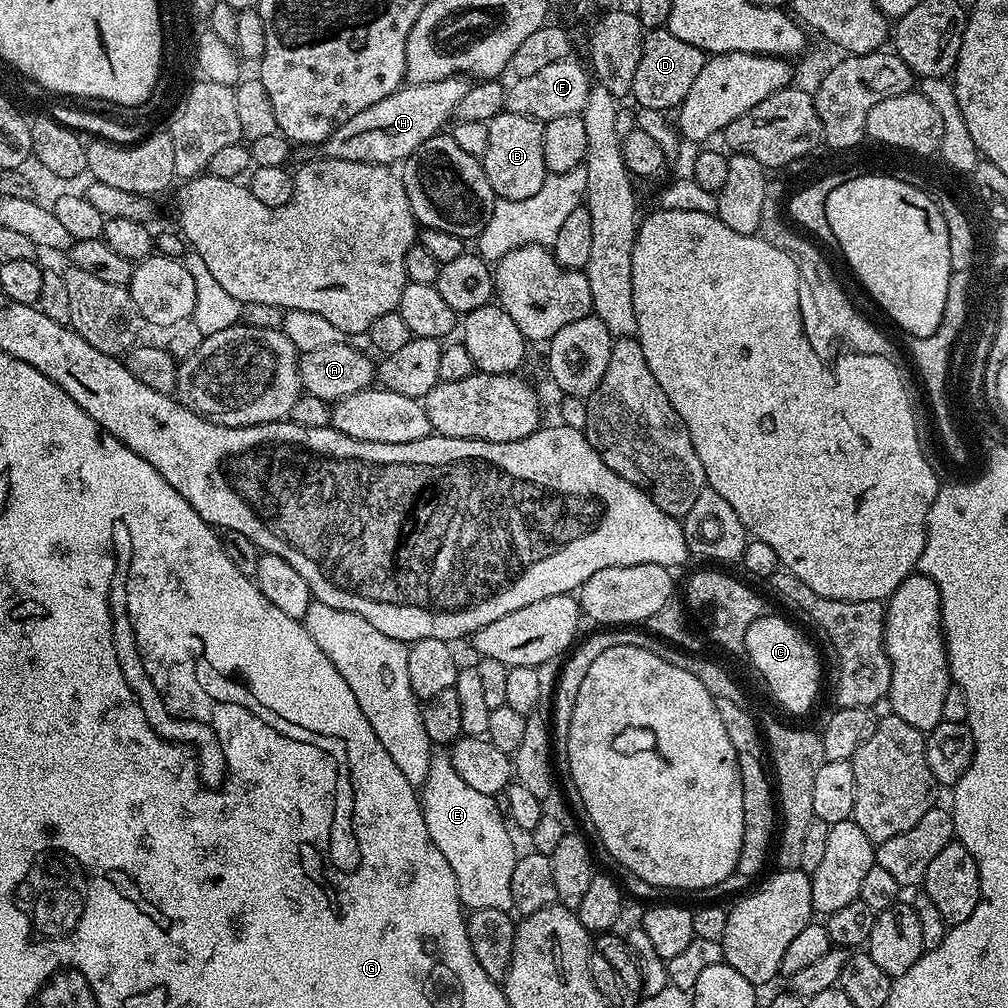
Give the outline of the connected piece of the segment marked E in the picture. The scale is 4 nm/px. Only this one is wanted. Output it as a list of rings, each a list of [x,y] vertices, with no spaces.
[[[444,750],[433,751],[430,758],[430,770],[426,774],[426,782],[422,789],[422,803],[426,830],[430,830],[430,838],[434,842],[434,846],[438,846],[438,850],[442,850],[446,862],[450,862],[450,870],[454,870],[461,904],[468,910],[489,908],[508,912],[512,908],[510,878],[514,878],[518,849],[512,845],[512,836],[508,833],[510,824],[501,805],[499,808],[493,797],[482,794],[482,790],[473,790],[469,784],[462,782],[458,770],[454,770],[451,755]]]

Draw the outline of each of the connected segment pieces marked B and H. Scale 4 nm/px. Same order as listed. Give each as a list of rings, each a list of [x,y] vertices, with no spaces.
[[[499,112],[488,121],[486,154],[482,157],[484,173],[497,198],[524,199],[533,197],[549,175],[546,154],[542,148],[544,124],[526,114]]]
[[[463,79],[439,80],[429,84],[412,84],[401,86],[391,92],[382,102],[374,102],[374,106],[366,106],[362,114],[354,114],[322,145],[323,155],[330,160],[349,160],[350,162],[366,162],[396,166],[407,160],[422,142],[437,135],[444,123],[453,117],[458,102],[466,98],[469,85]]]

